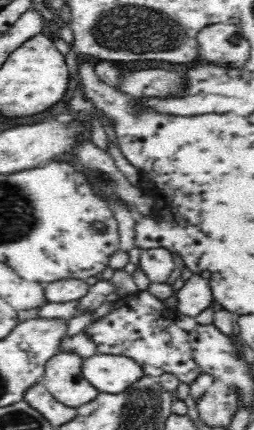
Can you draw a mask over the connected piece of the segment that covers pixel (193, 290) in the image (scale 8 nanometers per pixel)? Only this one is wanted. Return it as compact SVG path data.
M193 274L174 297L177 299L176 311L195 318L214 302L211 280Z

